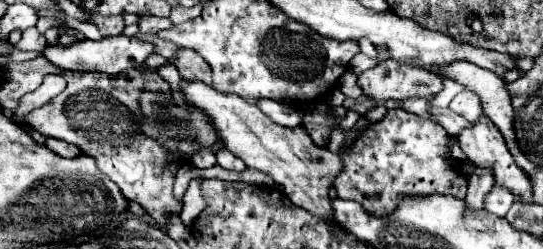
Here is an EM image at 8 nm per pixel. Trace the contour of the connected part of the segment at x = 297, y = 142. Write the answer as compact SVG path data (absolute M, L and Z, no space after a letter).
M187 82L183 88L183 96L191 106L199 108L213 122L225 148L241 158L247 168L265 172L277 184L287 188L287 198L295 206L301 206L323 218L333 218L327 192L331 188L333 174L341 170L339 154L329 152L325 146L317 146L303 126L279 126L271 122L271 118L267 118L255 104L249 104L237 94L221 94L205 82Z

